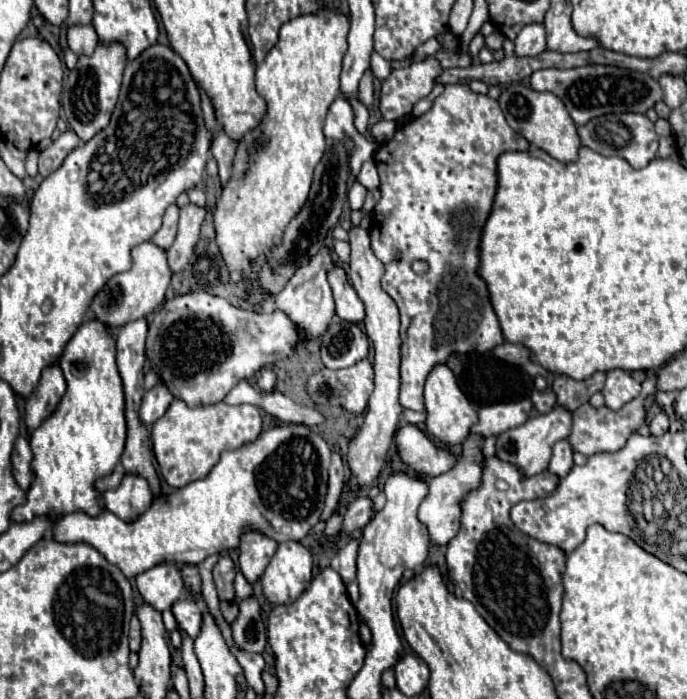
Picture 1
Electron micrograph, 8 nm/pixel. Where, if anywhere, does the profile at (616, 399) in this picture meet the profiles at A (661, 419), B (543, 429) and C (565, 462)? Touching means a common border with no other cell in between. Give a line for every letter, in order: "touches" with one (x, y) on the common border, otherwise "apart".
A: apart
B: apart
C: apart

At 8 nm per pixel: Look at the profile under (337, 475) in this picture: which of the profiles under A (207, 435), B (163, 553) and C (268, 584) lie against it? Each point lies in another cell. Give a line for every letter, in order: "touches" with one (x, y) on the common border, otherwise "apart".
A: apart
B: touches (327, 484)
C: apart

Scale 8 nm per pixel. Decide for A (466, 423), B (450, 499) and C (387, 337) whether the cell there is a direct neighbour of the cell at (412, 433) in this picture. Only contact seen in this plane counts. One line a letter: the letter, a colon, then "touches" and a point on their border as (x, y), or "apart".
A: touches (435, 440)
B: touches (447, 470)
C: touches (395, 432)

